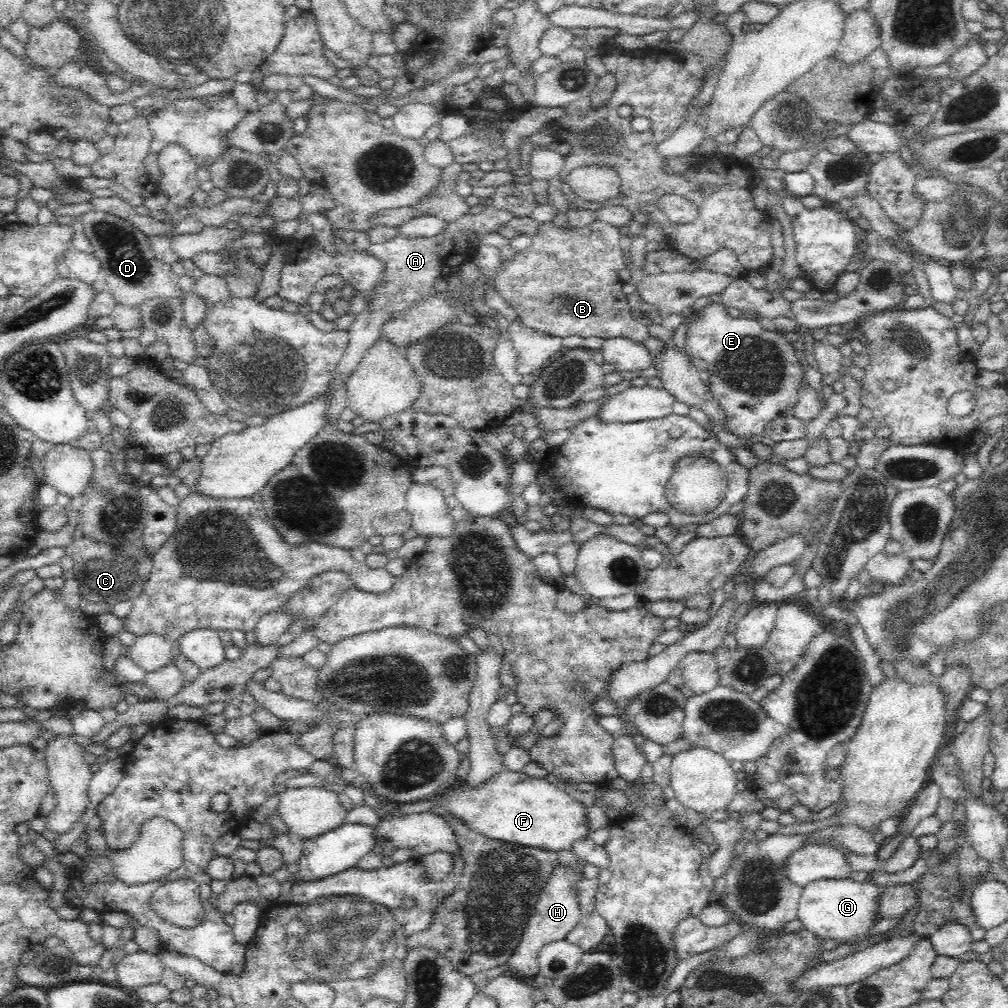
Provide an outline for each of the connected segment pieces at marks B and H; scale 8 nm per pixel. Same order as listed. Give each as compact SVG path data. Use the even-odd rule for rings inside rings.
M602 221L593 222L591 225L577 228L572 227L571 229L562 229L554 226L551 222L545 222L541 224L539 233L532 239L532 245L529 249L526 249L522 253L516 254L514 261L510 264L502 264L502 272L496 282L494 282L500 296L516 310L517 318L521 320L522 324L525 324L528 328L548 333L550 336L557 336L558 338L568 338L568 336L582 336L582 338L590 338L590 336L598 336L598 338L615 339L625 338L633 340L634 342L644 342L649 337L646 325L642 322L637 321L630 314L631 302L633 299L628 297L622 291L622 285L624 282L621 281L619 273L625 268L624 265L624 254L620 249L620 240L623 230L619 229L611 224L606 224Z
M578 859L575 863L564 864L558 862L550 874L548 883L540 890L536 904L532 907L523 937L519 939L519 947L510 955L507 964L511 971L519 977L535 977L538 975L536 956L544 945L564 940L580 920L581 906L578 898L580 880L584 880L584 867L587 862Z

